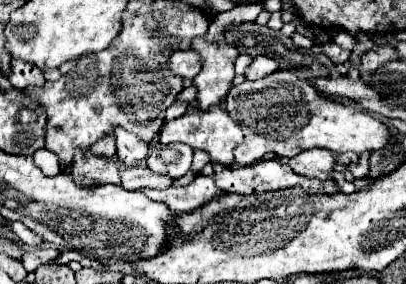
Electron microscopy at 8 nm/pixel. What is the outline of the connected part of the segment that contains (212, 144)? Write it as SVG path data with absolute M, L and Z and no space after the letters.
M192 107L188 109L182 117L174 119L174 121L166 121L164 127L158 133L160 143L186 143L192 149L202 149L208 151L212 161L222 161L224 165L230 165L234 161L234 147L242 141L242 129L240 125L228 115L228 111L224 107L210 107L210 109L198 109Z

